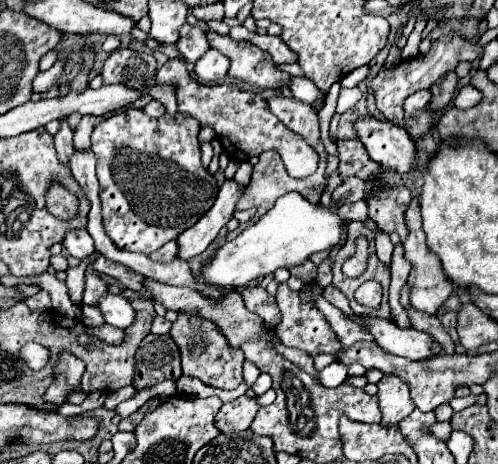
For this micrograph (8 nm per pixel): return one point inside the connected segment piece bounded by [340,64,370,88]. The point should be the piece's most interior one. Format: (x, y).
(356, 76)

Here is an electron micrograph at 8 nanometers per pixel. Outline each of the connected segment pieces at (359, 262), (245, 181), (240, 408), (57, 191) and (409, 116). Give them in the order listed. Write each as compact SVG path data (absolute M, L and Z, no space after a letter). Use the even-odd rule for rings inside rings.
M358 236L356 254L345 261L342 271L348 278L358 278L364 274L366 266L368 266L368 240L366 240L366 236Z
M241 162L234 176L238 184L248 185L251 180L253 166L249 162Z
M240 396L234 402L226 404L220 408L220 412L216 414L216 426L222 434L228 432L244 432L246 428L250 428L256 412L258 412L258 400L256 396Z
M54 186L46 196L48 210L60 220L71 220L78 213L78 199L65 188Z
M420 90L412 96L406 98L404 102L404 110L406 110L406 116L404 116L404 122L402 126L408 130L408 134L412 138L418 138L426 132L432 130L432 124L434 124L434 116L432 112L426 110L428 102L430 102L430 90Z

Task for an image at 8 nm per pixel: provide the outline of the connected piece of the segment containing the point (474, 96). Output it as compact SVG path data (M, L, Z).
M466 84L458 90L456 98L454 98L454 106L458 110L468 110L468 108L474 108L476 104L480 104L482 100L482 92L478 88L474 88L472 84Z

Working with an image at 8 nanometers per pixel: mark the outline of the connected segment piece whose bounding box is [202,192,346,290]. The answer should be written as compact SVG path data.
M298 192L284 194L276 200L268 214L260 216L252 226L240 232L234 240L224 242L216 254L202 264L202 278L212 286L226 290L244 288L256 278L274 276L278 268L294 268L310 260L316 252L330 252L340 246L346 222L338 214L342 200L332 200L328 206L312 204Z

